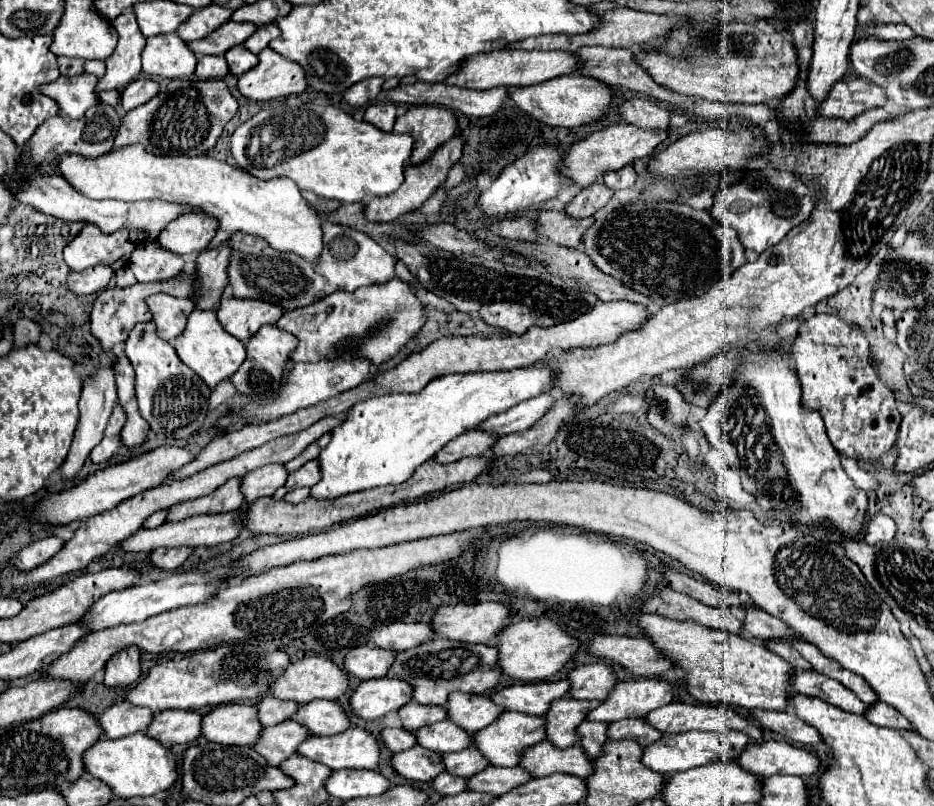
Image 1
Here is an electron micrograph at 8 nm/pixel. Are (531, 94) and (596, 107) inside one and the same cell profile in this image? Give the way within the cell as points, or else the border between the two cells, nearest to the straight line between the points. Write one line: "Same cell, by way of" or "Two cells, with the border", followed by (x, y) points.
Same cell, by way of (593, 110)

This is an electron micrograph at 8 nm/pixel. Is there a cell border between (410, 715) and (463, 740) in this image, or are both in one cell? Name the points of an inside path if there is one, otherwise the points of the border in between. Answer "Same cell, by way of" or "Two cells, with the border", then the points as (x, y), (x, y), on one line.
Two cells, with the border (414, 732), (417, 731), (419, 728), (425, 727), (426, 725), (439, 723), (440, 721), (444, 721), (444, 719), (447, 718)

